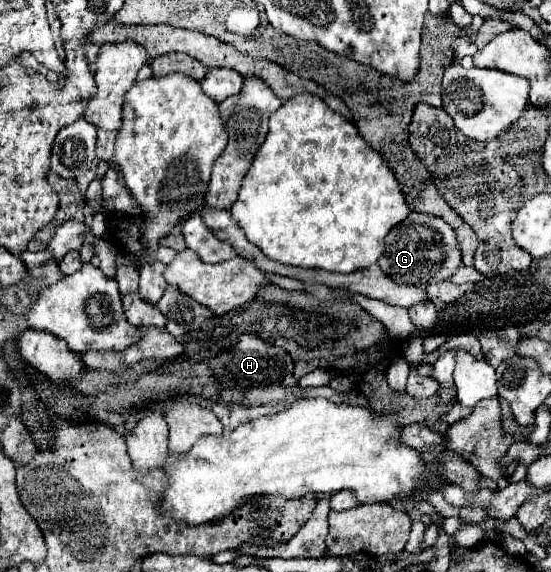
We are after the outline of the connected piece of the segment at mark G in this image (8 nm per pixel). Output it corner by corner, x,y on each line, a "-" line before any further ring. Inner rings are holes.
412,212
402,224
394,226
386,236
384,254
378,260
382,272
386,272
398,284
414,284
428,286
436,282
444,282
458,266
462,264
462,256
456,244
454,230
440,218

